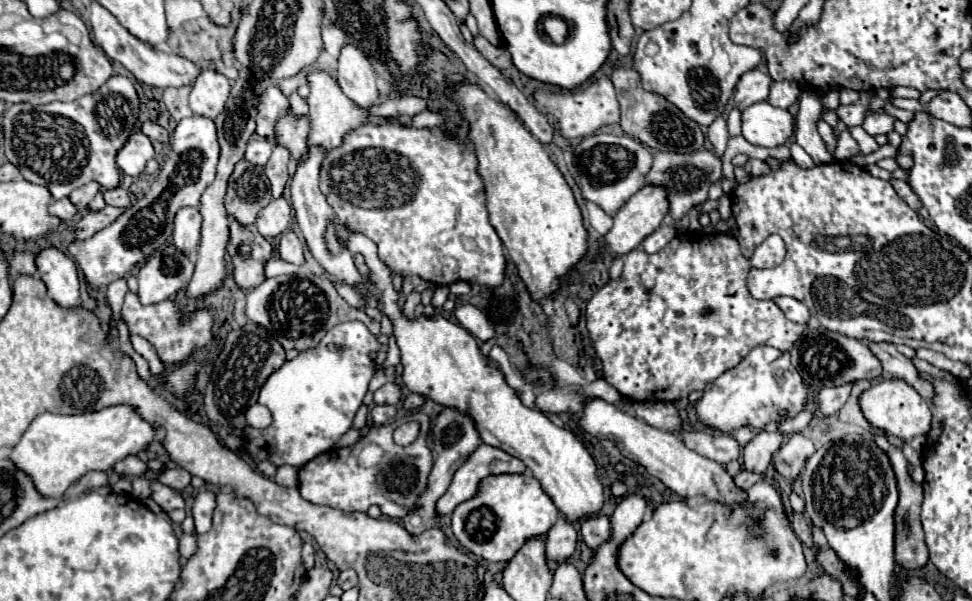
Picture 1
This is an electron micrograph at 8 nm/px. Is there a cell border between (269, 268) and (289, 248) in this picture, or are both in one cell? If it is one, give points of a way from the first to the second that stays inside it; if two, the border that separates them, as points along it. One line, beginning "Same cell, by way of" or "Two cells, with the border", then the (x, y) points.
Two cells, with the border (278, 255), (278, 257), (280, 259), (283, 259), (285, 262), (301, 266)

